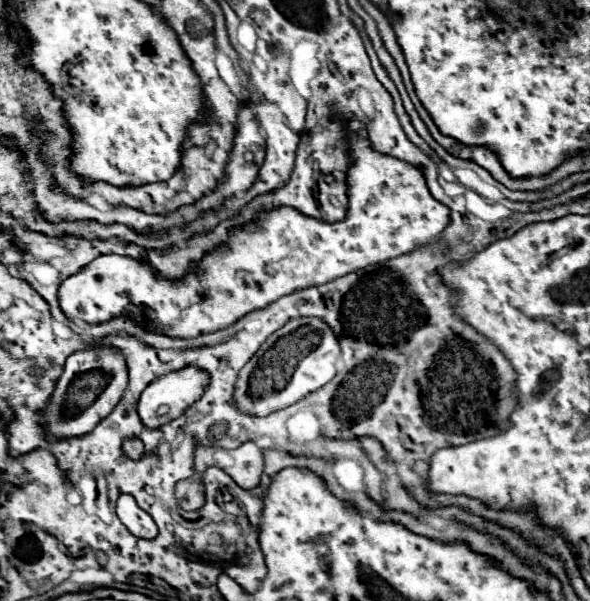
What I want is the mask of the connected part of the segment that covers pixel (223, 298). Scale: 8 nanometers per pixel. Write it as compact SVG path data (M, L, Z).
M348 115L346 119L342 119L342 129L344 129L344 139L348 145L348 161L350 161L350 167L346 171L350 211L346 219L338 223L312 221L292 207L282 207L270 213L262 213L254 225L242 231L234 229L226 245L218 247L214 253L208 253L202 259L202 271L178 281L176 289L170 289L170 281L158 279L148 263L120 257L120 255L100 255L90 265L80 269L76 275L62 281L62 287L58 289L58 301L60 301L62 313L70 321L80 319L92 325L106 323L114 317L140 319L140 313L142 313L148 331L164 333L176 339L194 339L206 333L222 331L234 325L244 315L258 311L262 307L268 307L270 303L274 303L274 299L280 299L282 295L290 295L306 287L318 287L322 283L330 283L348 273L360 271L368 265L384 263L394 257L412 253L418 247L438 243L442 237L442 231L450 225L450 211L446 205L438 203L430 195L426 181L422 177L422 171L418 173L416 167L410 167L408 163L402 163L400 159L374 151L374 147L370 147L366 127L362 127L360 119L350 119Z

